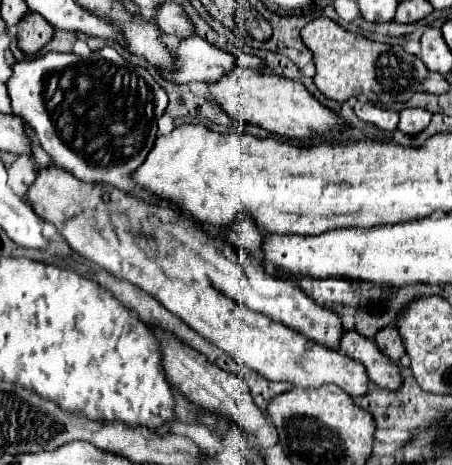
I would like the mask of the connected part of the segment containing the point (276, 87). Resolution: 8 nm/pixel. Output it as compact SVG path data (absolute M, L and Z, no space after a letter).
M238 68L226 72L220 80L208 82L208 98L222 108L232 120L242 120L250 126L258 126L266 132L276 132L288 138L310 138L314 134L324 136L326 130L338 126L338 116L314 100L300 82L274 76L270 72L256 72L250 68Z

